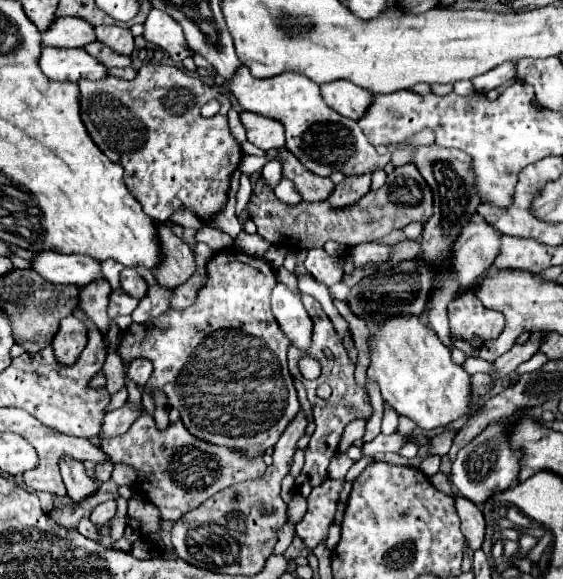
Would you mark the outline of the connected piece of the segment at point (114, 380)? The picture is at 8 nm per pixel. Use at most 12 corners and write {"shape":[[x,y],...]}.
{"shape":[[116,352],[107,354],[102,372],[110,394],[124,386],[124,366]]}

